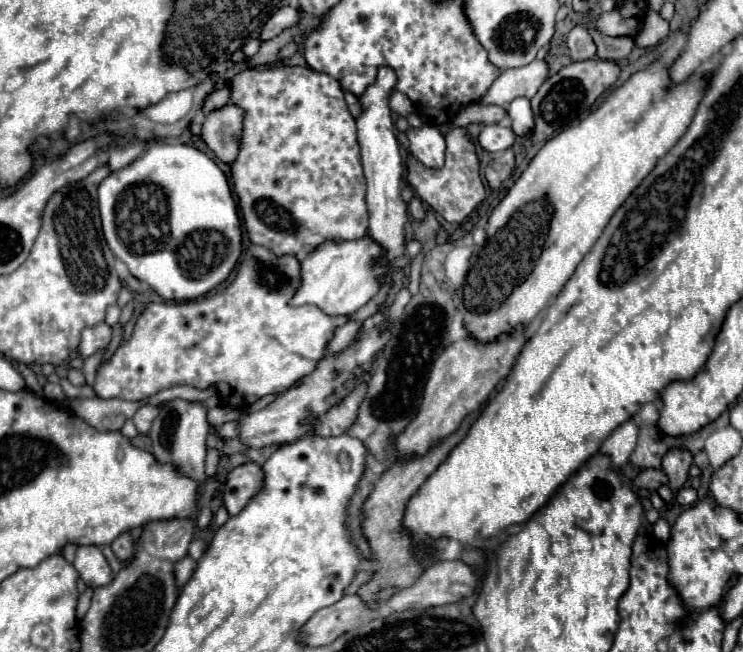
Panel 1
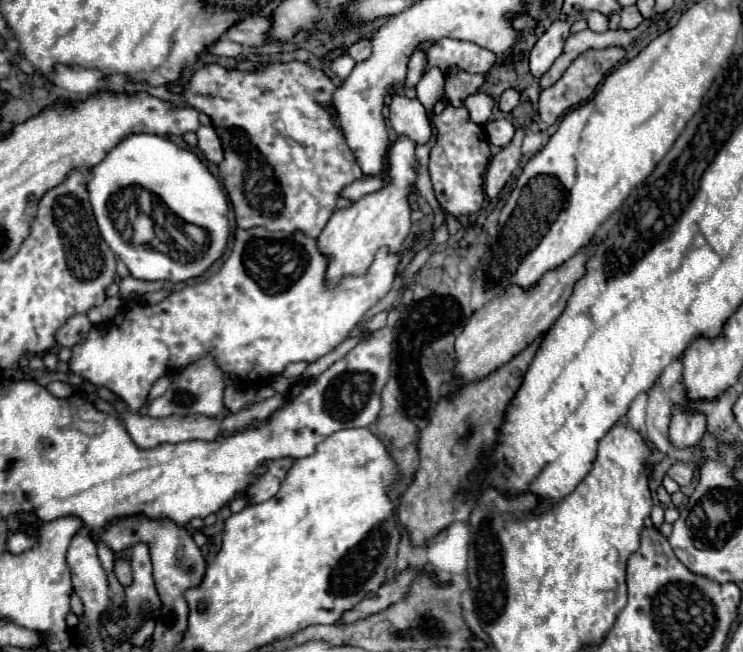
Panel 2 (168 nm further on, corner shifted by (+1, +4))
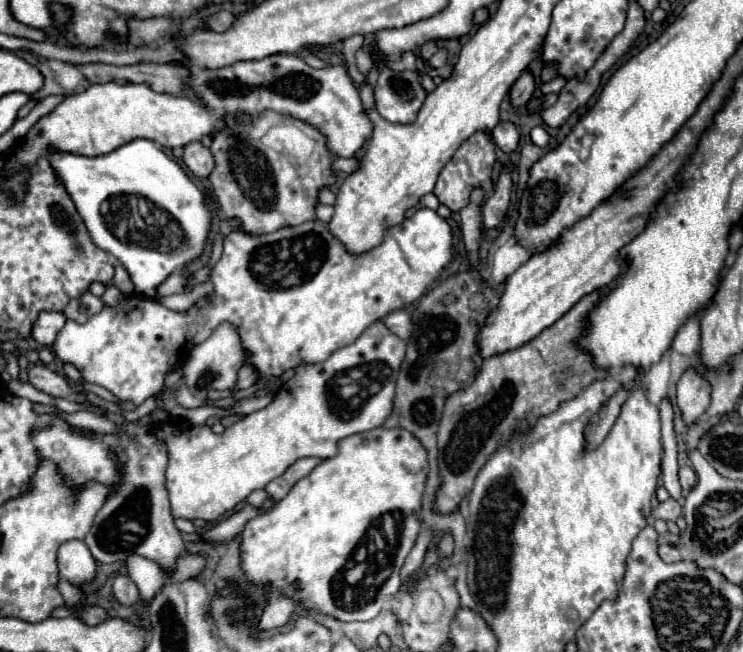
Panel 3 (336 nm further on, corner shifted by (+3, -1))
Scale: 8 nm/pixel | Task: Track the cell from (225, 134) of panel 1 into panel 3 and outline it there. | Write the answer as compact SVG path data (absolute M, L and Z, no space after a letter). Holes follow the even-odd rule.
M192 141L184 147L184 163L186 167L196 175L196 177L208 177L214 169L214 159L212 159L212 153L210 149L202 147L200 141Z

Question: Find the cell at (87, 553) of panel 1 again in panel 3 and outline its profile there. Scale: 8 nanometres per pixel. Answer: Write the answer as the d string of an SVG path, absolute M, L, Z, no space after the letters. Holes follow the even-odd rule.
M84 541L62 543L58 547L56 561L60 577L76 585L84 585L96 573L96 561L92 559L92 553L88 551L88 545Z

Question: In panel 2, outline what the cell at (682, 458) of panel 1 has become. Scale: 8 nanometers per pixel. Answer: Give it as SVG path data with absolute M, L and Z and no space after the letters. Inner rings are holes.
M676 408L670 422L670 442L676 448L692 448L706 432L706 420L702 414L694 414L686 408Z

